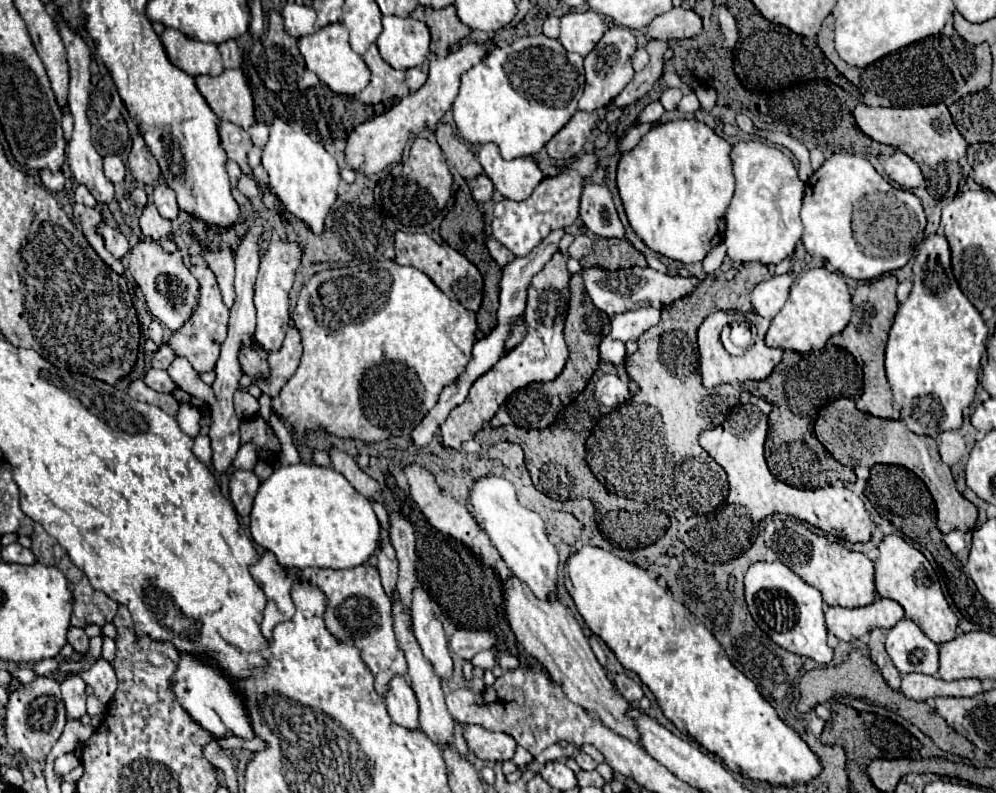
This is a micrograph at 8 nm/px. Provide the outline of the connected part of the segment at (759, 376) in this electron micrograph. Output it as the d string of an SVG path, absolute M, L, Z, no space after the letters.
M715 312L715 314L709 314L699 328L699 368L701 368L705 388L713 388L713 386L719 386L723 382L733 384L733 382L745 382L745 380L765 380L773 372L773 368L781 362L783 350L781 348L769 348L765 344L765 332L769 328L767 318L761 318L755 314L757 340L743 356L729 356L727 350L723 348L721 340L719 340L719 334L727 322L731 322L729 312Z

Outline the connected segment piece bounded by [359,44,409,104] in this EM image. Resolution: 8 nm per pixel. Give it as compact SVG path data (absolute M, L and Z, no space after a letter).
M375 44L363 54L363 60L371 70L371 82L359 94L359 100L363 104L379 104L379 102L387 102L391 98L403 98L409 94L409 88L405 84L405 74L401 70L391 68L379 56L379 50Z

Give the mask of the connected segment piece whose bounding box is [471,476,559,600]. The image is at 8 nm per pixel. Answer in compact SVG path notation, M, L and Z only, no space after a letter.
M487 476L483 480L477 480L471 492L471 506L475 516L485 520L483 528L489 534L493 546L501 554L507 568L523 584L527 584L529 590L539 600L551 600L557 588L557 568L559 568L557 550L547 540L543 520L515 500L515 490L511 488L511 482L499 476Z

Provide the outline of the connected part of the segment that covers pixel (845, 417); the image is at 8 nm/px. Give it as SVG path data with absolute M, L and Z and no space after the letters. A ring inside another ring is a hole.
M839 398L819 412L815 420L815 436L831 452L831 456L835 456L835 460L839 460L843 466L855 468L855 466L875 466L875 464L897 464L915 472L927 484L935 500L937 528L943 534L953 530L969 532L975 528L977 508L957 492L949 472L950 467L947 468L947 472L941 472L945 468L939 462L941 457L936 441L929 436L913 434L903 420L875 418L871 414L859 412L853 400ZM933 450L935 450L935 456L933 456Z

